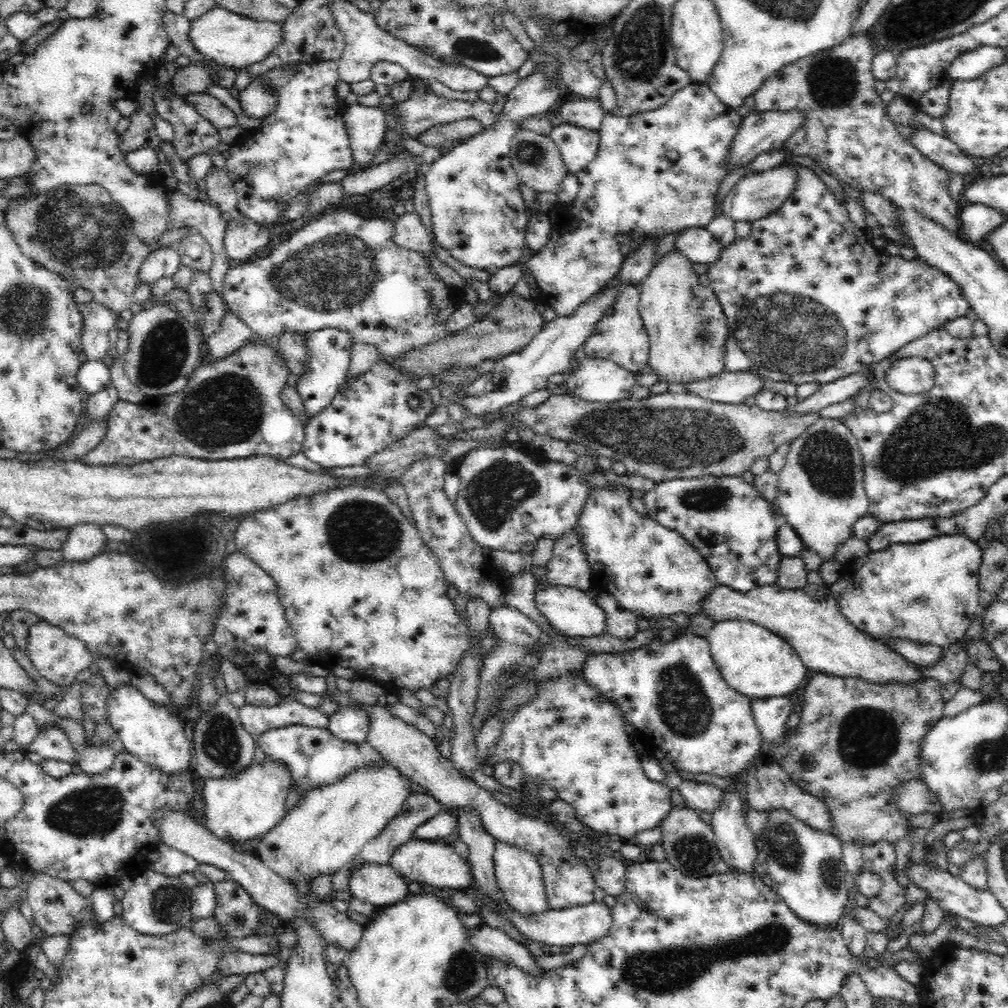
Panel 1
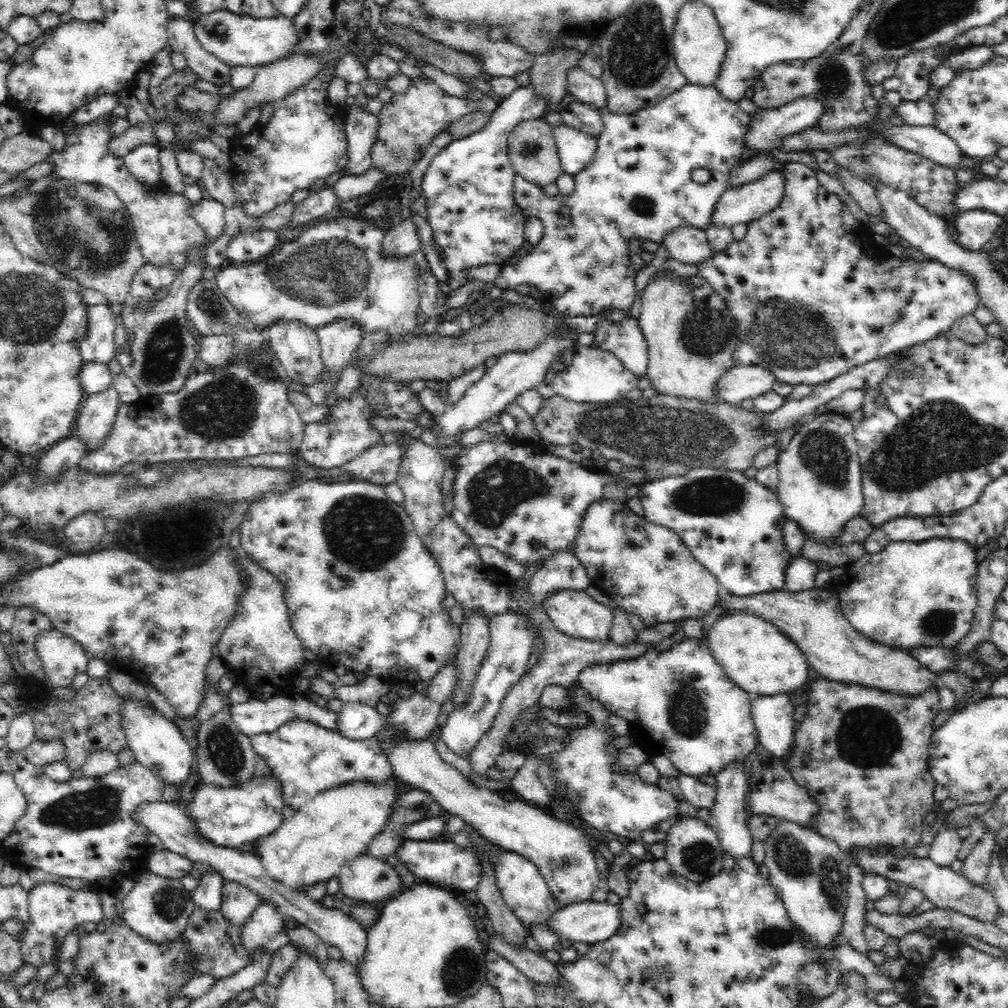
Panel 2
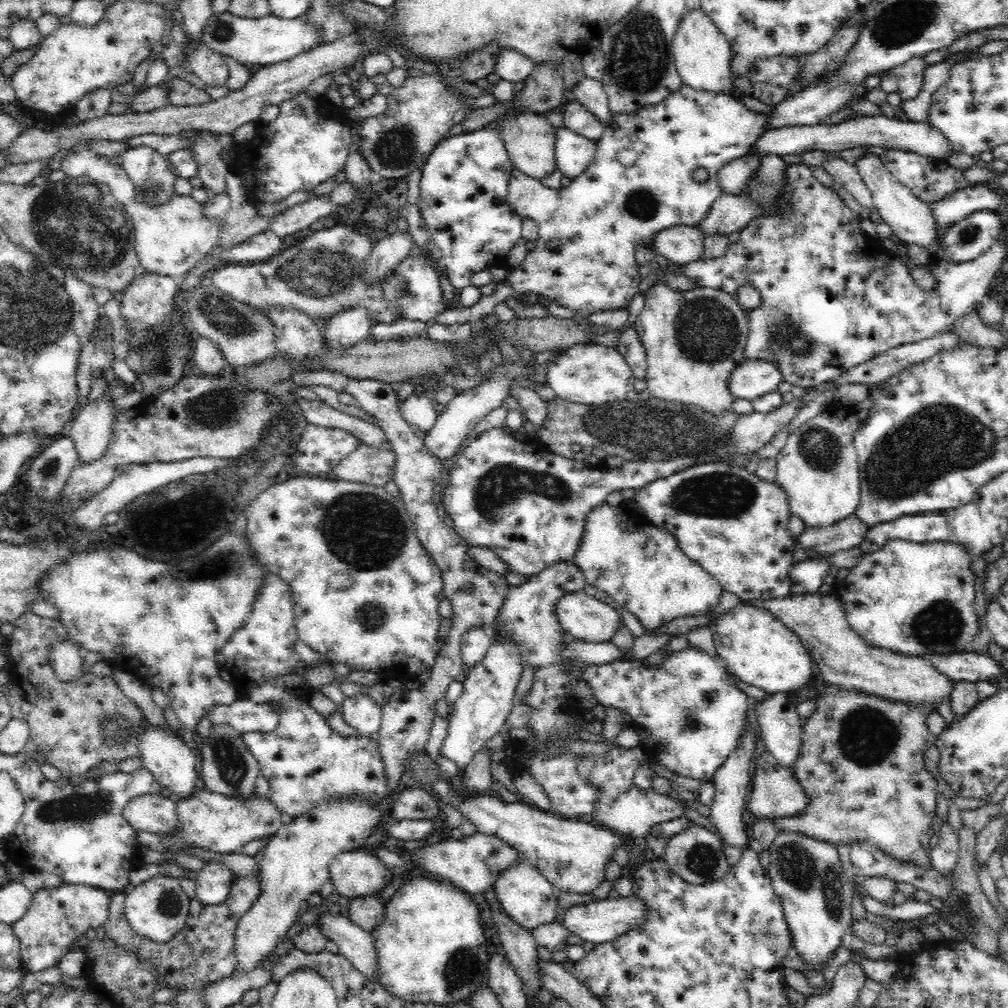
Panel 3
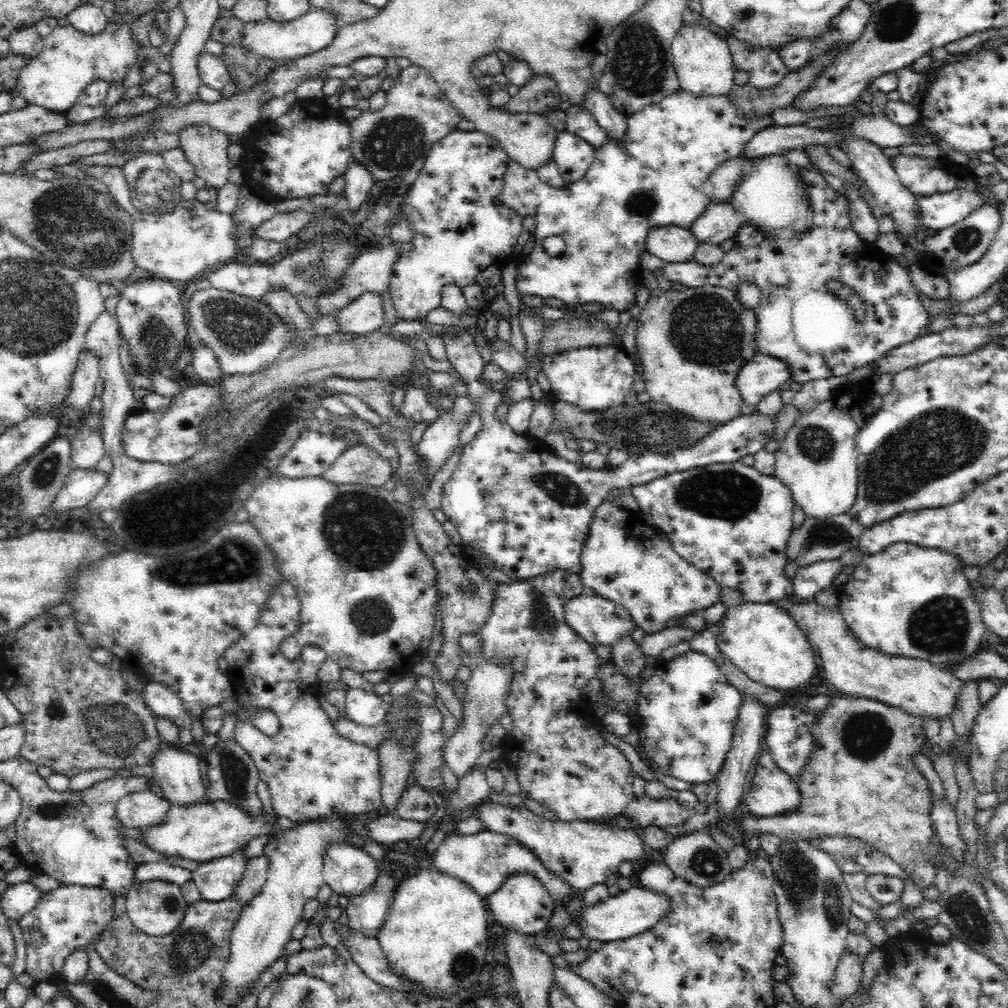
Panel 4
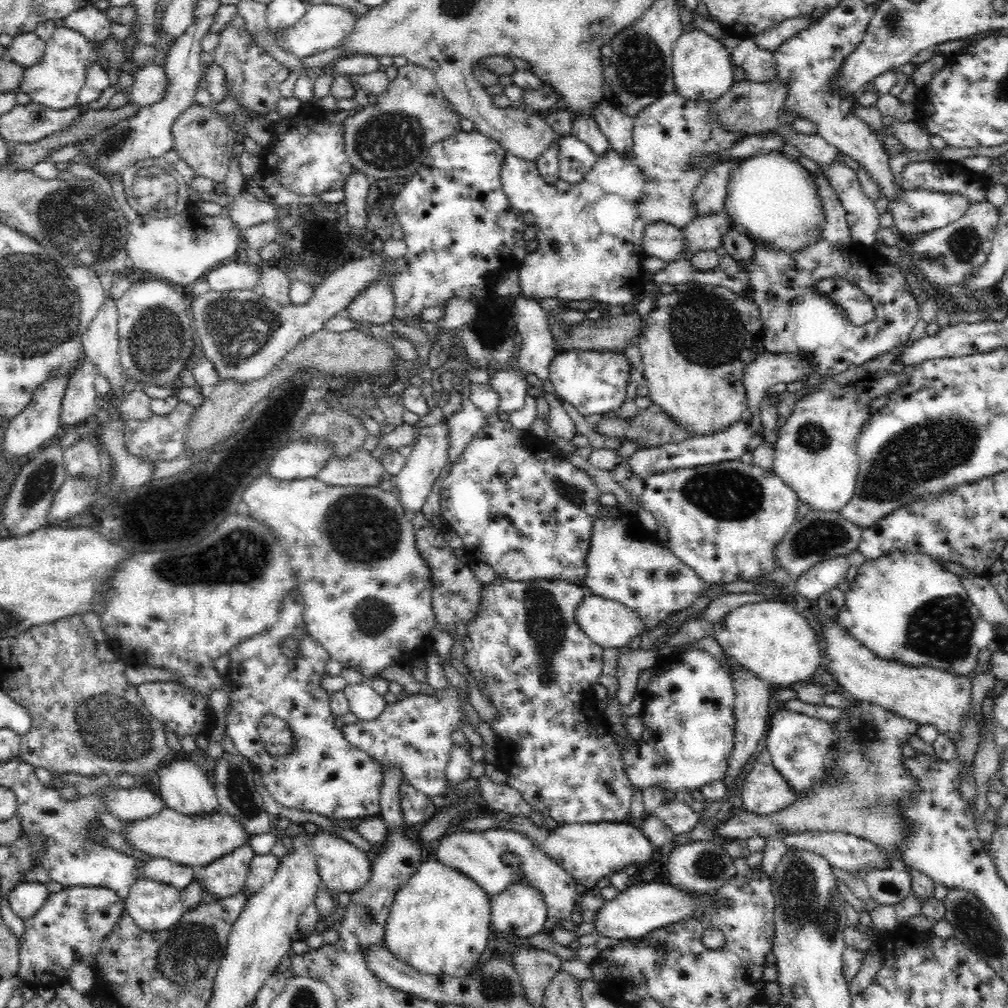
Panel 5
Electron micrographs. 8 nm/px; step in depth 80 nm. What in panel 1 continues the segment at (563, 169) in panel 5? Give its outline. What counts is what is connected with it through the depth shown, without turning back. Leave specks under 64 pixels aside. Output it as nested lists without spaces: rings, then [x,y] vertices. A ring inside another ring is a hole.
[[[567,123],[554,127],[551,136],[568,173],[576,175],[591,164],[598,154],[601,140],[598,131],[588,131]]]

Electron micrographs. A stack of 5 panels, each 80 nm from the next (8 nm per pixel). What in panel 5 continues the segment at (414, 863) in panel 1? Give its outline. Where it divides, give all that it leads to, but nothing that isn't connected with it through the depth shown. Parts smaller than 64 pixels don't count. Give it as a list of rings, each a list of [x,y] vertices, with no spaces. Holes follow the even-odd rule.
[[[491,828],[482,832],[455,832],[443,835],[440,839],[434,860],[460,871],[462,875],[472,879],[488,896],[500,894],[510,884],[516,882],[527,882],[533,888],[537,888],[547,905],[547,919],[542,931],[552,933],[560,920],[571,918],[577,898],[576,881],[572,879],[570,873],[564,871],[522,833],[510,829]],[[508,853],[520,861],[516,867],[503,862],[502,856]]]

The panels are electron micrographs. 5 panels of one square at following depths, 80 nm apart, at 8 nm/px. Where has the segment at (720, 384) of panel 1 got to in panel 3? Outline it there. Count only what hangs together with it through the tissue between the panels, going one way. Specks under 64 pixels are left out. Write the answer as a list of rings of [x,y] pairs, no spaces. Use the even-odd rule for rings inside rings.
[[[745,360],[732,371],[727,385],[732,399],[736,401],[756,400],[776,390],[776,386],[783,382],[776,365],[764,360]]]

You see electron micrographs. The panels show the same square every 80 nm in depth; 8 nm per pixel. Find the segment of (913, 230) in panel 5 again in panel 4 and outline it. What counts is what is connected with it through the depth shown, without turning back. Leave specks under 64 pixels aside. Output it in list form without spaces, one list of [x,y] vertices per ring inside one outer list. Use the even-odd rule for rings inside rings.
[[[966,189],[917,197],[917,203],[919,222],[922,222],[922,227],[929,232],[940,231],[957,224],[981,205],[994,204],[987,190],[982,193]]]

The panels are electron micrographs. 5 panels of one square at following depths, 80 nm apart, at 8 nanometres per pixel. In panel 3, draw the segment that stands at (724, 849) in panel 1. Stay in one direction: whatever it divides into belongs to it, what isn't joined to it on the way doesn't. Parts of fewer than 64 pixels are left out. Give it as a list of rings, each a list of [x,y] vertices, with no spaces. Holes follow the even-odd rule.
[[[753,708],[748,712],[748,727],[743,732],[737,747],[730,753],[730,756],[724,761],[724,764],[715,772],[710,781],[715,788],[713,803],[710,807],[709,822],[716,827],[720,840],[728,846],[738,848],[741,852],[750,849],[748,833],[746,833],[746,823],[742,821],[742,812],[746,805],[746,796],[748,796],[748,787],[751,784],[750,763],[754,759],[754,748],[756,748],[756,726],[757,721]]]

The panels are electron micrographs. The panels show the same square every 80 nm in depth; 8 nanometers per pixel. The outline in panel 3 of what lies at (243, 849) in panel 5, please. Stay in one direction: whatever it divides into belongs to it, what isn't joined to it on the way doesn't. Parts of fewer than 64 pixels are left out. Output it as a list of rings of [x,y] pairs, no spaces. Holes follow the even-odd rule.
[[[218,862],[208,863],[197,871],[194,898],[205,905],[221,905],[225,902],[230,882],[234,879],[234,873],[226,865]]]

